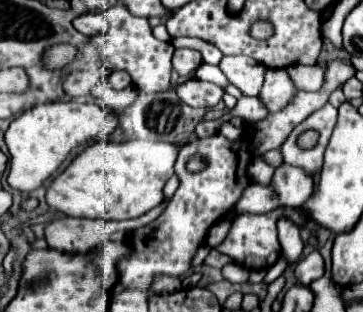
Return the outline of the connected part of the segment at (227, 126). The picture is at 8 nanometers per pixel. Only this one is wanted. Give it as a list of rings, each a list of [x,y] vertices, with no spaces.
[[[230,120],[222,122],[222,126],[220,126],[219,131],[222,135],[227,136],[231,142],[238,140],[238,138],[244,134],[244,129],[235,127]]]

